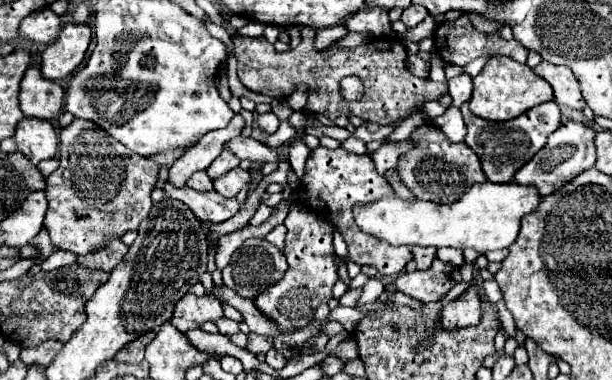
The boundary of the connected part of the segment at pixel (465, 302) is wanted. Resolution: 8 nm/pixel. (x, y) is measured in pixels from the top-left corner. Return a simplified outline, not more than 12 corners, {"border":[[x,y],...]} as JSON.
{"border":[[470,285],[448,303],[440,327],[472,327],[482,317],[480,293]]}

